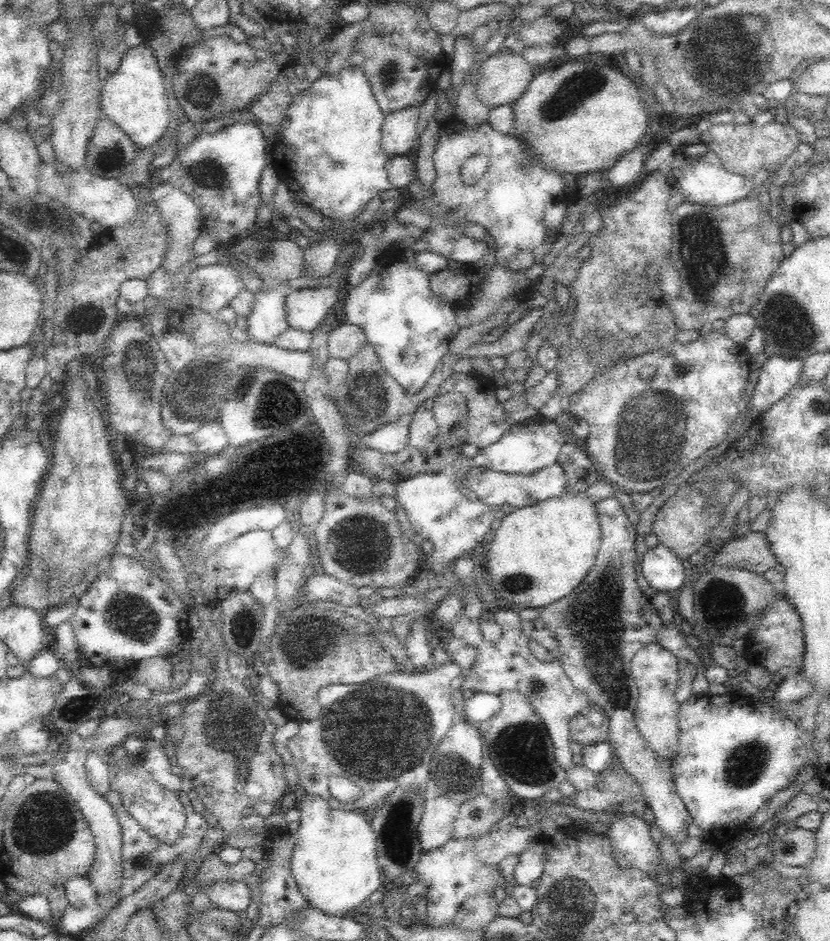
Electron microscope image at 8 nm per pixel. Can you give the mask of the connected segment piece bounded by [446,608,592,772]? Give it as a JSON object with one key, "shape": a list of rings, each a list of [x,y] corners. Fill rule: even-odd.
{"shape":[[[514,608],[510,610],[498,610],[492,614],[496,618],[496,622],[502,628],[502,638],[498,642],[486,642],[482,632],[480,632],[480,620],[470,620],[468,616],[464,616],[464,612],[460,612],[454,620],[454,624],[448,626],[446,632],[450,632],[454,638],[464,640],[470,646],[478,648],[478,658],[470,668],[470,676],[466,676],[466,680],[462,682],[458,692],[464,690],[474,690],[474,692],[488,692],[488,694],[498,694],[502,690],[516,690],[522,696],[526,696],[528,704],[534,708],[534,712],[540,716],[540,720],[544,722],[552,744],[554,744],[554,754],[556,754],[556,764],[560,768],[564,768],[566,772],[576,766],[572,762],[574,754],[570,750],[570,722],[576,714],[580,712],[588,712],[592,710],[590,698],[588,694],[584,694],[582,690],[574,688],[572,680],[568,678],[564,666],[556,660],[556,662],[540,662],[528,648],[528,642],[532,640],[530,636],[526,636],[520,628],[520,616]]]}

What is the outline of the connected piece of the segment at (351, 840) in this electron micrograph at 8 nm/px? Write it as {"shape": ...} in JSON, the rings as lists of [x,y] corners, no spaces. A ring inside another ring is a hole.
{"shape":[[[306,796],[300,804],[300,812],[302,824],[292,850],[292,876],[300,894],[326,916],[342,918],[358,906],[366,908],[368,898],[388,886],[382,880],[376,834],[368,820],[352,810],[330,810],[328,802],[318,796]]]}

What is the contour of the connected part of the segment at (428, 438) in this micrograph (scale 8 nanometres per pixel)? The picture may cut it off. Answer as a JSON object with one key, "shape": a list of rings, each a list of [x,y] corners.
{"shape":[[[428,398],[416,414],[412,414],[412,424],[410,424],[410,448],[424,448],[438,436],[438,424],[434,420],[434,402],[436,398]]]}

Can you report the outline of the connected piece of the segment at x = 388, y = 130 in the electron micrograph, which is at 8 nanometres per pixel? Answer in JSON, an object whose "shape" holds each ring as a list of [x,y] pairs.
{"shape":[[[410,106],[390,112],[382,122],[380,146],[388,156],[404,156],[418,142],[418,116],[420,108]]]}

